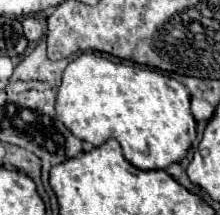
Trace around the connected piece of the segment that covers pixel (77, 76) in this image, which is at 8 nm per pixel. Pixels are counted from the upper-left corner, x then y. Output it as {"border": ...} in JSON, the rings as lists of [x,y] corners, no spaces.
{"border":[[[88,51],[78,55],[62,75],[62,85],[56,97],[58,119],[82,141],[92,145],[102,145],[106,139],[114,137],[122,145],[124,157],[138,169],[166,169],[170,163],[182,161],[196,139],[196,119],[190,111],[188,89],[170,75],[158,69],[142,67],[136,63],[124,63],[118,59],[106,59],[100,53]]]}

